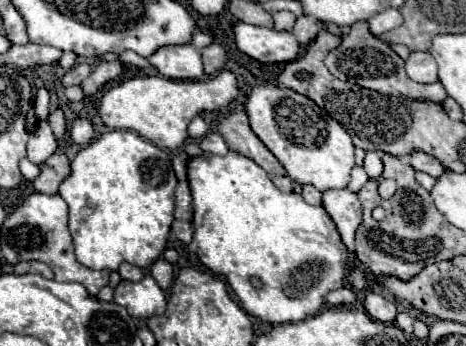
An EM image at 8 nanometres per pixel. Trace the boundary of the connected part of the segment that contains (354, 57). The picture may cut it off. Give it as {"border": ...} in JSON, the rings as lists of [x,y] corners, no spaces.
{"border":[[[355,22],[349,28],[349,32],[343,36],[343,42],[327,54],[325,66],[339,80],[341,80],[341,74],[345,74],[345,78],[349,82],[353,80],[355,84],[359,84],[363,88],[377,90],[377,92],[383,92],[383,94],[403,96],[403,98],[409,98],[409,100],[431,100],[431,102],[437,102],[437,104],[443,104],[445,98],[447,98],[441,82],[419,84],[419,82],[413,82],[411,78],[407,78],[405,68],[403,68],[403,60],[385,42],[381,42],[375,34],[371,34],[367,22]]]}

